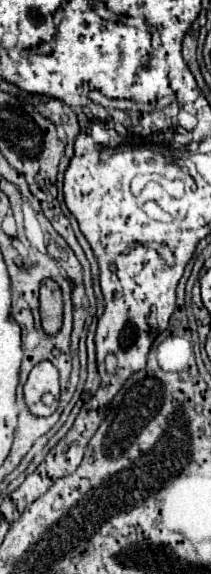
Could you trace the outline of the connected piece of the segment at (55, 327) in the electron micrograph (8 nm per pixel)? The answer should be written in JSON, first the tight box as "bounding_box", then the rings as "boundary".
{"bounding_box":[40,278,62,334],"boundary":[[[46,278],[40,286],[40,316],[46,334],[56,334],[62,326],[62,294],[60,286]]]}

